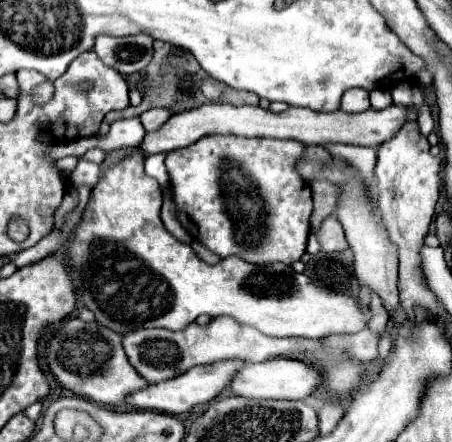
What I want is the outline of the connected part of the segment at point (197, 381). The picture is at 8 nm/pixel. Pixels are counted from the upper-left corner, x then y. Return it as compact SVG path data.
M218 361L212 365L196 365L184 373L180 373L178 377L154 383L144 387L144 391L134 391L128 399L124 399L124 405L134 407L134 409L150 409L150 411L162 411L162 413L186 413L190 411L194 405L198 403L208 403L214 397L218 397L224 387L230 383L232 375L236 373L236 369L242 365L242 361Z

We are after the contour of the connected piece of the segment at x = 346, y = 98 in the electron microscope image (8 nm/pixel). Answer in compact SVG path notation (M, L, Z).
M348 89L342 95L342 103L340 103L340 111L348 111L348 113L360 113L370 109L370 101L368 101L368 91L364 89Z

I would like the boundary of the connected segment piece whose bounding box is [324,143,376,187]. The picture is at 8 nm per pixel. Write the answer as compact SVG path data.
M328 143L324 149L334 157L346 157L356 169L360 169L362 177L366 179L366 185L374 185L372 169L376 165L376 149L374 147L354 147L354 145L336 145Z

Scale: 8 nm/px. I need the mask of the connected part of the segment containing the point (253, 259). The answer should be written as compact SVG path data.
M206 135L180 151L170 151L166 155L166 169L178 205L180 223L194 239L204 243L222 259L236 255L248 263L292 265L304 255L310 235L312 189L296 171L296 163L304 157L304 151L306 145L292 139L280 141L238 135Z

